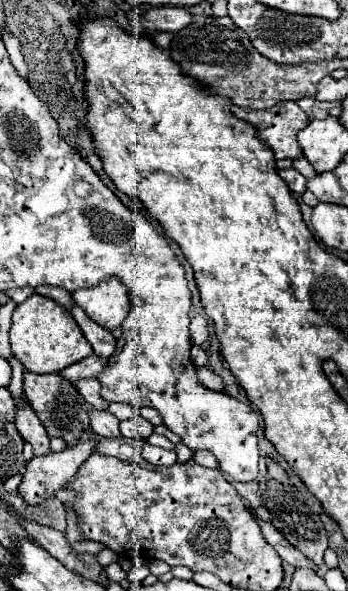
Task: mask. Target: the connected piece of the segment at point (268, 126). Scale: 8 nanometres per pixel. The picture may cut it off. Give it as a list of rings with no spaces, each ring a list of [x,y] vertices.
[[[281,101],[265,111],[231,105],[231,111],[237,119],[243,119],[257,129],[257,137],[271,147],[275,159],[297,159],[303,155],[297,133],[309,125],[309,117],[297,103]]]

